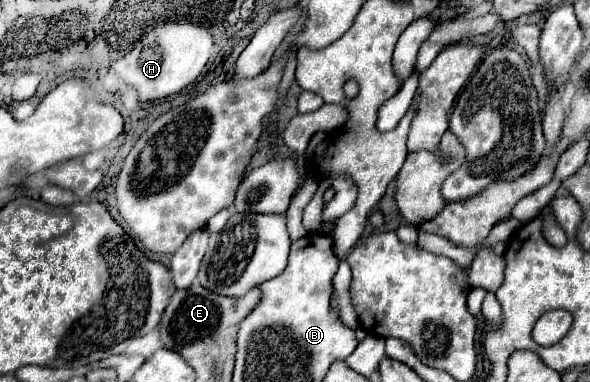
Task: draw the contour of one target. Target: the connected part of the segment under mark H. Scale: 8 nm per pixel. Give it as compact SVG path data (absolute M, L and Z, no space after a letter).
M168 22L150 30L128 56L114 64L114 70L136 88L142 102L152 102L180 92L194 82L212 54L214 40L206 28L192 26L190 22Z

